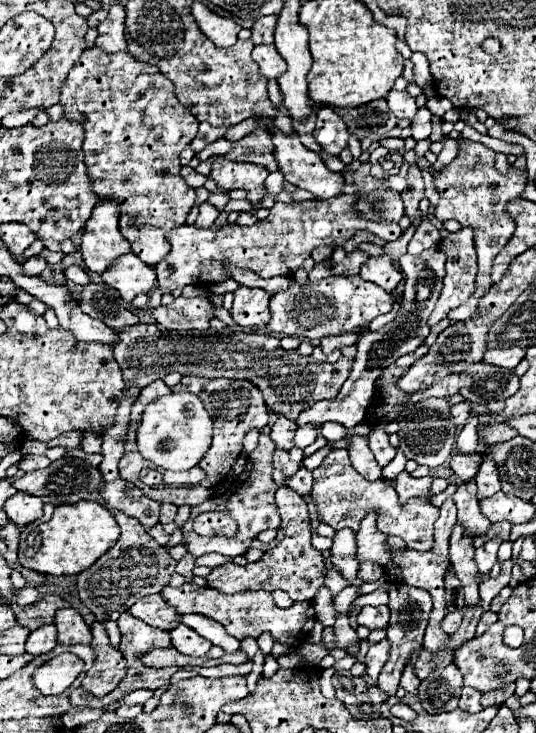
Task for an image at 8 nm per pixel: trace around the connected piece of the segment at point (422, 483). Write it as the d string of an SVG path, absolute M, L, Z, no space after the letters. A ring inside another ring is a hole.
M402 471L395 481L395 490L399 494L399 500L401 504L405 504L411 496L423 496L423 498L431 498L429 494L429 488L431 488L431 482L433 478L431 476L425 476L425 478L413 478L407 471Z

